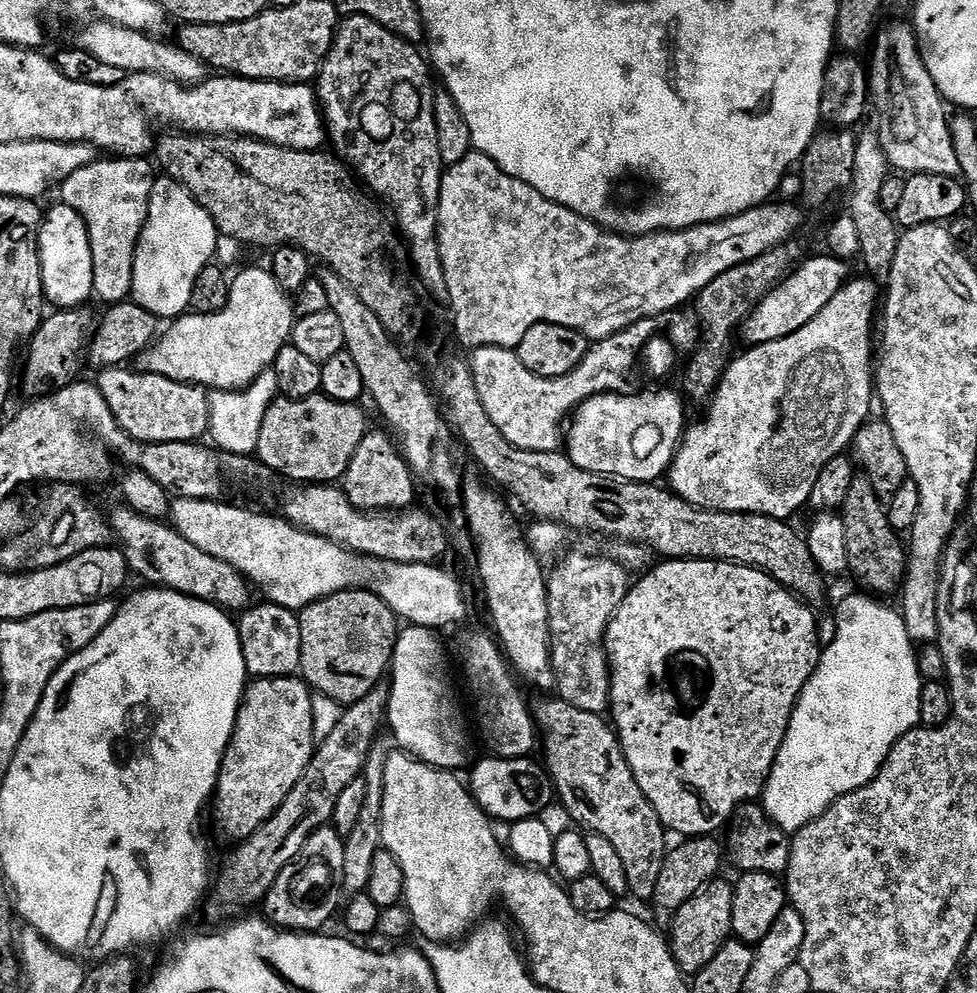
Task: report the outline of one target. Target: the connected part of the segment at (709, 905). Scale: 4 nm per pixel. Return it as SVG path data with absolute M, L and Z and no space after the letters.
M717 878L711 884L705 884L672 920L670 929L670 947L672 956L678 962L681 972L695 974L702 971L706 962L714 959L714 954L732 936L732 907L734 906L733 885L724 878Z

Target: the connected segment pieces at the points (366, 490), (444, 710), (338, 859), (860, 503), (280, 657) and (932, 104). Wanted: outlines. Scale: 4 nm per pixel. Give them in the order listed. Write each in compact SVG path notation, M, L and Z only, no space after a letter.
M369 430L364 435L342 478L342 487L346 498L350 498L350 502L354 502L356 508L363 508L366 512L403 510L411 508L417 503L417 477L408 461L405 460L397 441L387 431L384 432Z
M408 626L405 629L397 635L390 665L387 727L392 727L400 743L397 745L403 751L425 764L441 770L467 769L473 759L472 740L468 737L468 724L464 721L452 676L448 673L444 644L431 628Z
M331 826L318 829L308 839L296 859L284 867L282 874L278 874L274 886L262 902L263 911L271 923L289 932L319 933L323 929L320 927L336 911L341 911L340 896L345 895L342 878L342 865L346 859L344 842L345 837Z
M857 475L846 494L842 515L846 526L846 548L850 550L850 576L864 587L861 589L884 597L901 591L908 571L908 552L905 541L904 544L900 541L903 540L901 533L890 526L885 501L880 500L883 500L881 493L877 492L867 476Z
M271 602L253 603L239 617L242 658L249 677L273 680L275 676L290 676L300 671L302 658L302 630L300 617L293 609Z
M888 24L875 33L871 45L872 60L868 78L872 81L872 100L884 112L892 112L888 125L882 128L882 143L888 163L897 173L942 174L960 176L958 154L952 141L952 125L946 101L940 95L930 70L924 65L924 53L913 25Z

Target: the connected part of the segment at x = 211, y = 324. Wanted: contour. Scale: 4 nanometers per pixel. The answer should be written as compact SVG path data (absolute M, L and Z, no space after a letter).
M267 267L264 268L244 268L237 276L233 275L230 280L230 298L228 299L228 307L223 308L220 312L214 314L185 314L173 321L170 326L163 329L162 335L157 339L156 343L148 348L138 357L138 368L141 372L153 372L159 376L165 376L171 380L180 380L184 384L199 384L209 390L219 390L222 392L238 392L241 388L249 388L251 384L263 374L269 371L275 365L278 354L283 350L285 344L289 343L292 335L292 326L294 323L294 300L289 293L278 281L272 277L271 271Z

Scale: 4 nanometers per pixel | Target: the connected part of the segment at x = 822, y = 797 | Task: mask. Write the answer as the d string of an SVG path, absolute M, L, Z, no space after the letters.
M868 594L860 595L864 596L848 596L837 606L836 637L829 644L827 641L826 647L821 651L820 662L816 665L816 669L812 672L812 676L802 690L800 701L796 704L796 708L792 712L792 717L788 723L786 738L778 750L774 766L770 770L767 782L764 784L762 793L764 813L770 817L773 824L777 824L783 832L789 834L795 834L798 830L802 830L802 826L817 820L838 798L842 798L846 794L850 794L854 790L858 790L870 783L878 774L878 770L884 765L884 759L890 754L890 750L894 745L920 724L920 690L922 687L920 662L917 649L914 647L914 641L912 641L910 634L906 630L904 617L897 609L895 612L894 609L887 608L884 604L879 604L879 602L884 603L879 599L873 598Z

